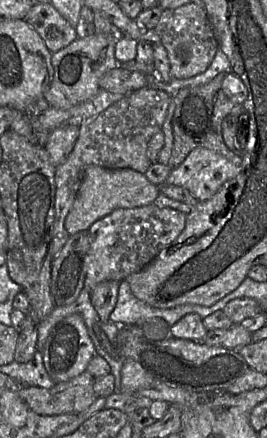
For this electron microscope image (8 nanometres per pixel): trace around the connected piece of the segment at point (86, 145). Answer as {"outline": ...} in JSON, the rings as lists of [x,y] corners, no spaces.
{"outline":[[[148,85],[127,93],[121,100],[80,125],[74,148],[55,172],[53,258],[61,251],[70,236],[65,229],[65,219],[77,197],[86,168],[90,165],[109,169],[129,168],[144,174],[152,164],[147,155],[148,142],[154,134],[162,130],[171,98],[172,95],[168,92]]]}

